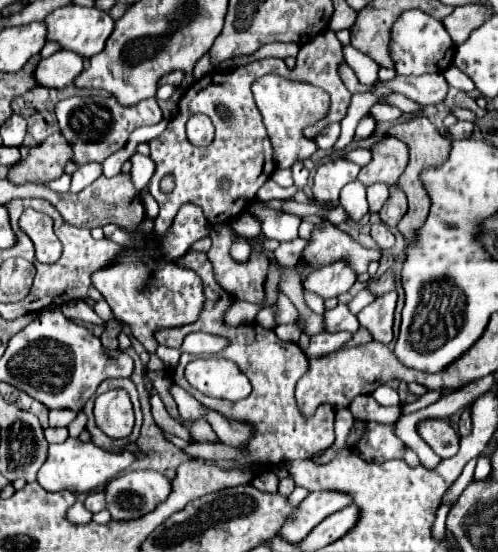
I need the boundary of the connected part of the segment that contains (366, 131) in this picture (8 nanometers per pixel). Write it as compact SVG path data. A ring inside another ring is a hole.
M365 116L357 124L357 130L355 130L355 138L353 140L365 140L365 138L369 138L373 134L373 130L375 130L375 120L371 116Z

